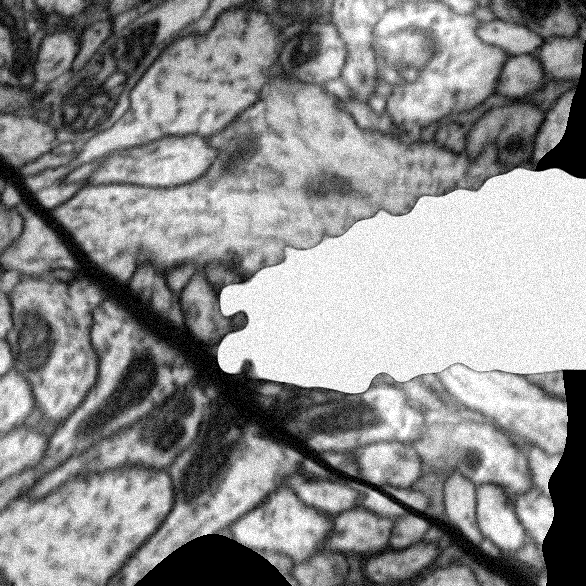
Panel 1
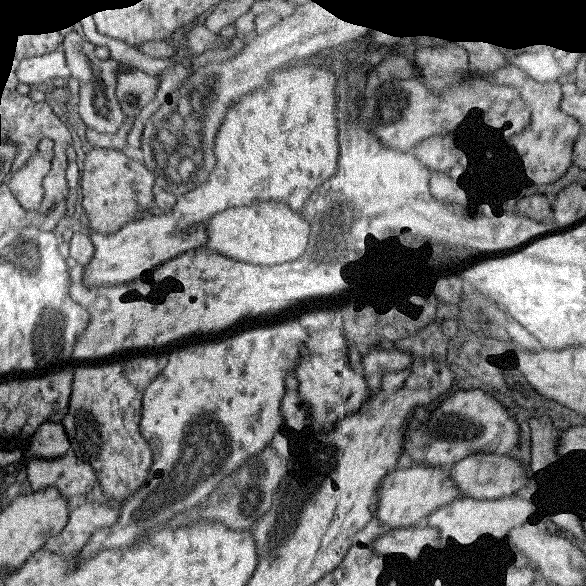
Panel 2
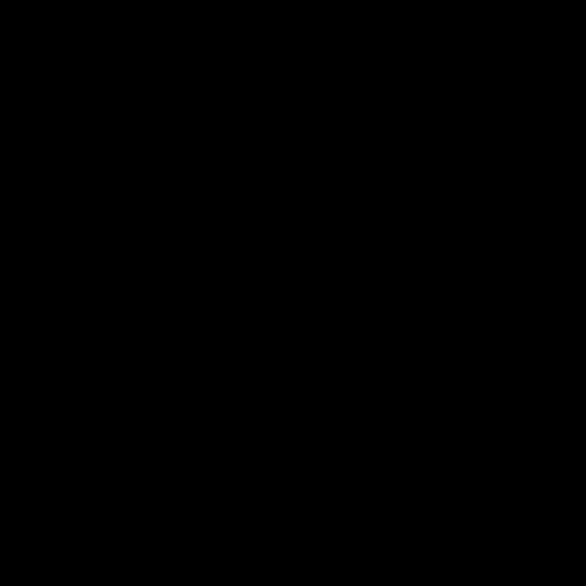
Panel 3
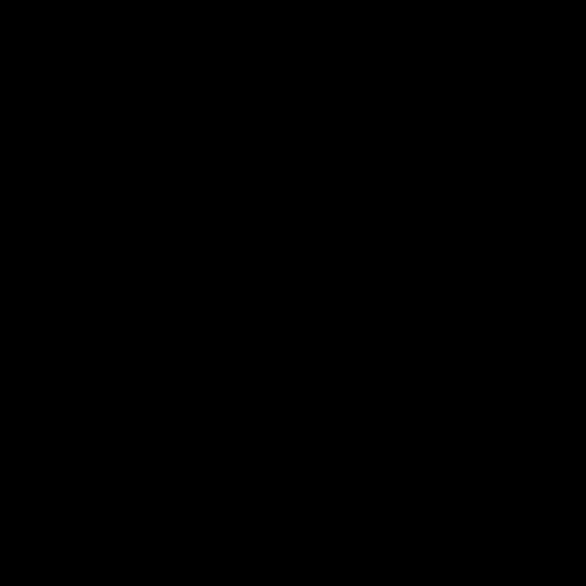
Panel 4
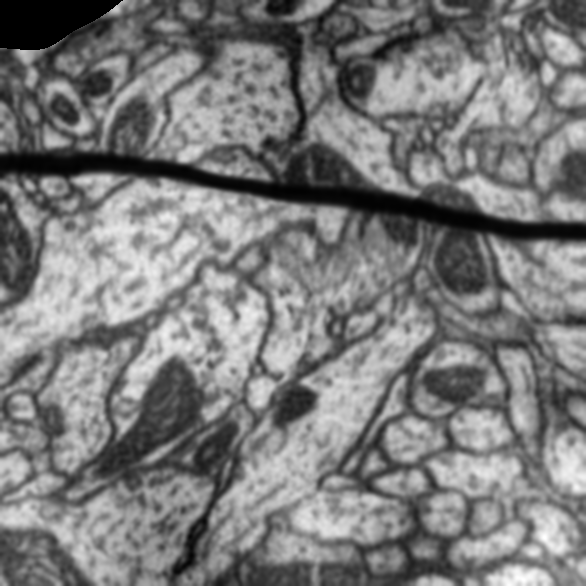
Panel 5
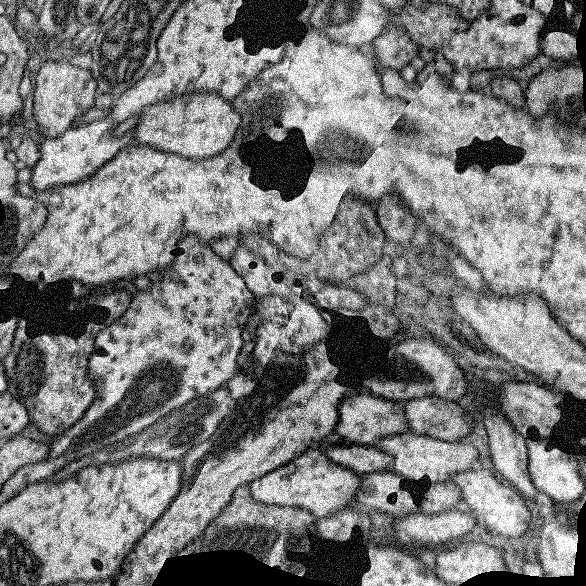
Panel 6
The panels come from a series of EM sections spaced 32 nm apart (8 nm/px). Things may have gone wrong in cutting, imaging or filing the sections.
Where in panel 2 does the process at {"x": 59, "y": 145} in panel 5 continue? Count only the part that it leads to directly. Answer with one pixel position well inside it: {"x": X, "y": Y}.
{"x": 114, "y": 142}

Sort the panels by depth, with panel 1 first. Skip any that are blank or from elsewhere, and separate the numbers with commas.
1, 6, 2, 5

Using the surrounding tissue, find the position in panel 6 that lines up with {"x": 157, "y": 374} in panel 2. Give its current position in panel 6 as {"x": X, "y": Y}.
{"x": 114, "y": 320}

